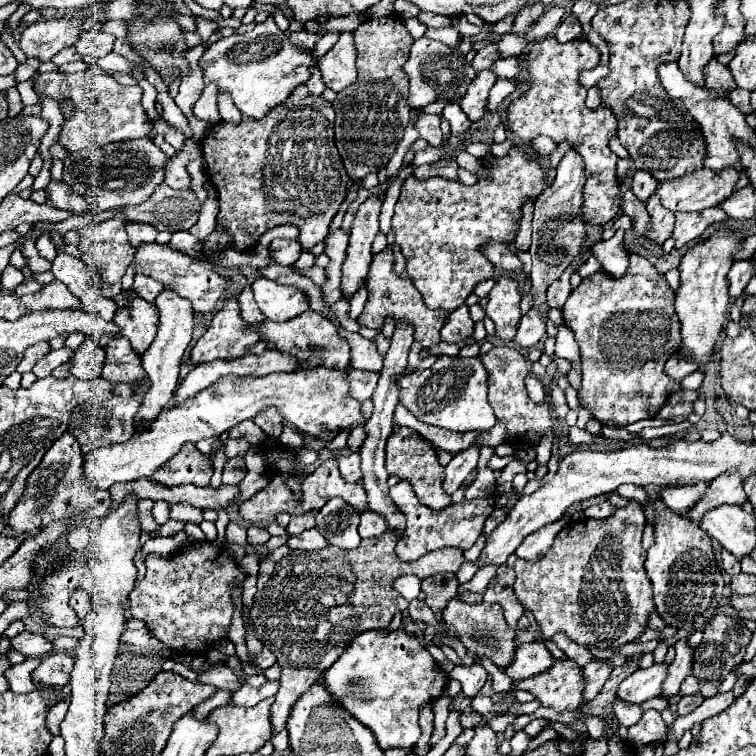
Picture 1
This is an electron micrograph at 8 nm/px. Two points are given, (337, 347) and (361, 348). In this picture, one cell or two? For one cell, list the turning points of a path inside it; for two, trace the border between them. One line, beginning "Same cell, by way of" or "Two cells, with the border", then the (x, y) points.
Two cells, with the border (337, 326), (339, 334), (342, 337), (344, 337), (344, 339), (346, 339), (346, 341), (349, 343), (351, 349), (351, 368)

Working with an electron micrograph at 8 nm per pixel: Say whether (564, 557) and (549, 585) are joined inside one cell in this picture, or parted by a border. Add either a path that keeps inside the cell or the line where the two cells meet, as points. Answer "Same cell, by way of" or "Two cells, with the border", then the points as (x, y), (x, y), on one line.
Same cell, by way of (565, 575)

